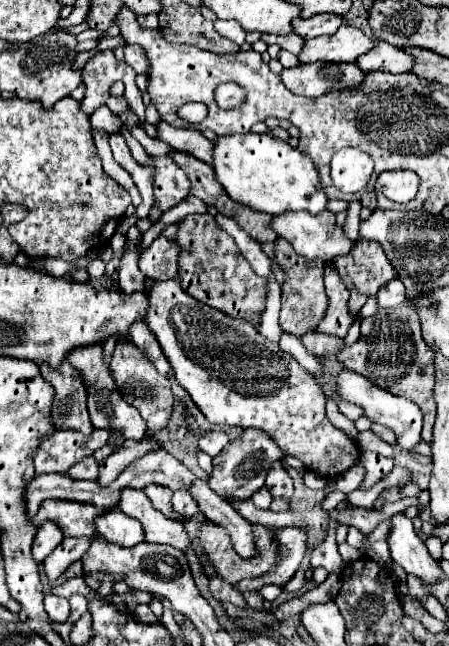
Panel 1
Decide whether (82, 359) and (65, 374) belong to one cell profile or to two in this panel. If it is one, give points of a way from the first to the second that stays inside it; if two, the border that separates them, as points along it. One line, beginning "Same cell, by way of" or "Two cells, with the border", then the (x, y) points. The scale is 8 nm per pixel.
Two cells, with the border (65, 360), (70, 362), (70, 365), (80, 373), (82, 381), (85, 383), (87, 410), (94, 429)

